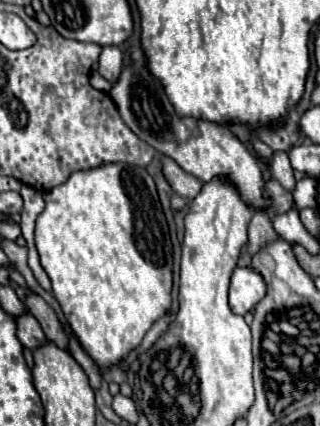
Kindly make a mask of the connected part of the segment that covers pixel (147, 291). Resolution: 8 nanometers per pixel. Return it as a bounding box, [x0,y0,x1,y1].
[35,163,173,369]

